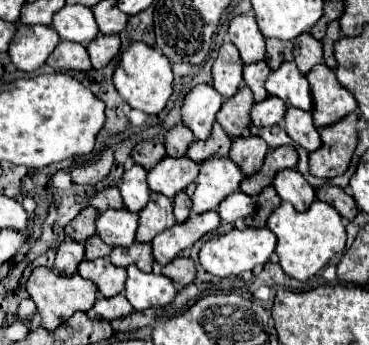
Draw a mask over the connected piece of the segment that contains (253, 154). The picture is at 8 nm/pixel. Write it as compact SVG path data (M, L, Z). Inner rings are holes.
M239 136L231 142L229 158L243 170L245 176L249 176L249 174L255 174L261 168L267 150L269 148L267 148L267 142L263 142L263 138Z

